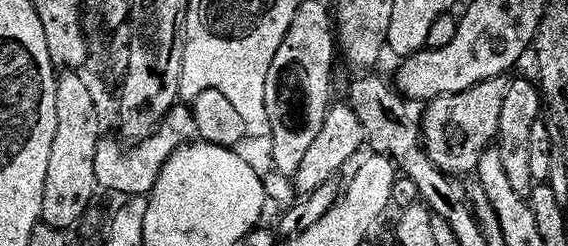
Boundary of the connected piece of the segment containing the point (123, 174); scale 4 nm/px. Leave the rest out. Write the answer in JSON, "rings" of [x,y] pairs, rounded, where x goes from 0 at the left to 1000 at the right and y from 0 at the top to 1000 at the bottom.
{"rings":[[[327,419],[308,427],[287,492],[276,496],[273,524],[278,528],[266,557],[252,553],[234,598],[224,598],[206,553],[181,553],[174,569],[169,598],[169,728],[181,772],[195,768],[201,785],[222,785],[215,793],[229,801],[257,801],[275,760],[303,630],[350,569],[340,439]]]}

